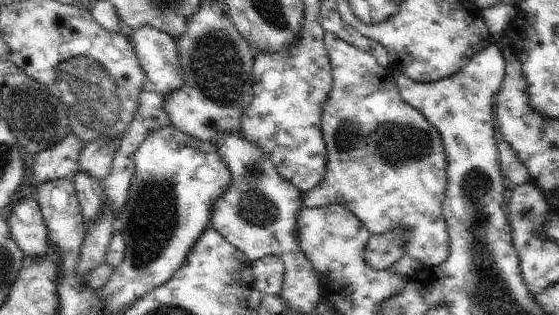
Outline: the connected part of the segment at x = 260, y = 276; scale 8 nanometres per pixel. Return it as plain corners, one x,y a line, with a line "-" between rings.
266,256
252,263
253,289
266,294
280,294
285,274
284,262
276,256

